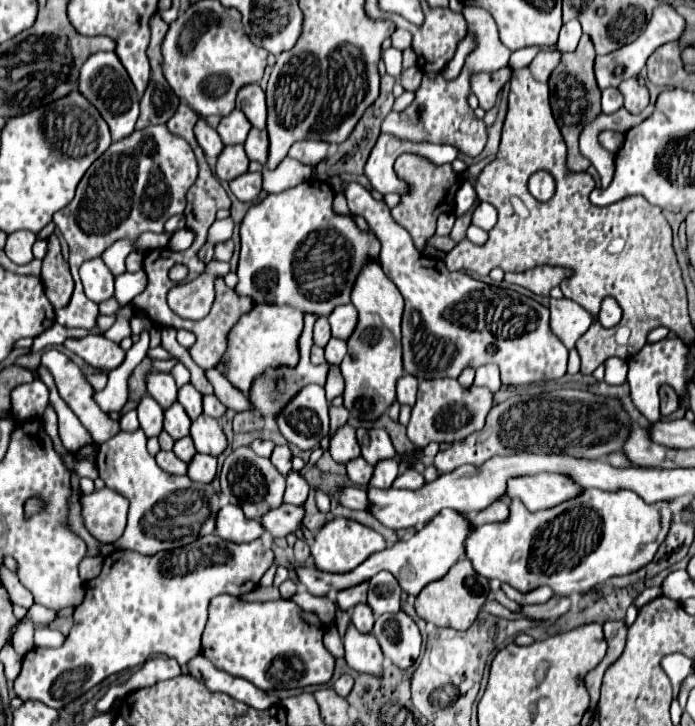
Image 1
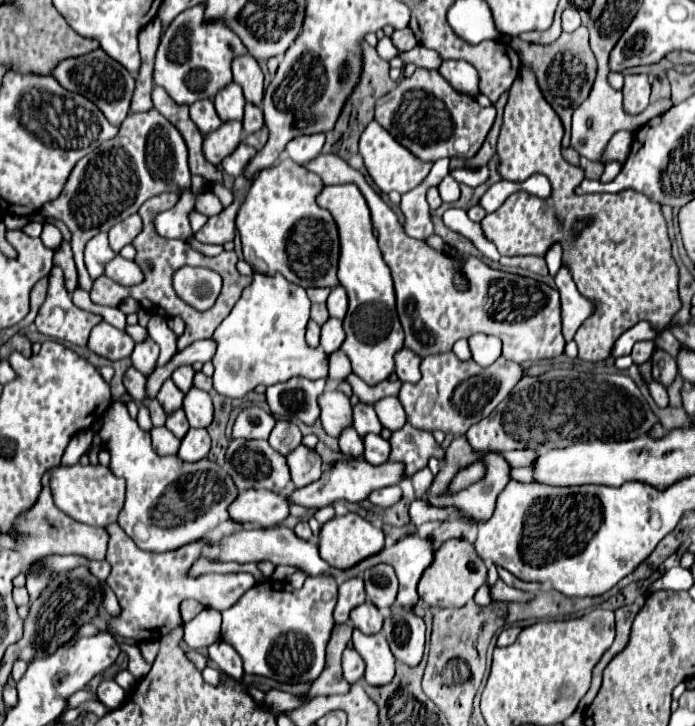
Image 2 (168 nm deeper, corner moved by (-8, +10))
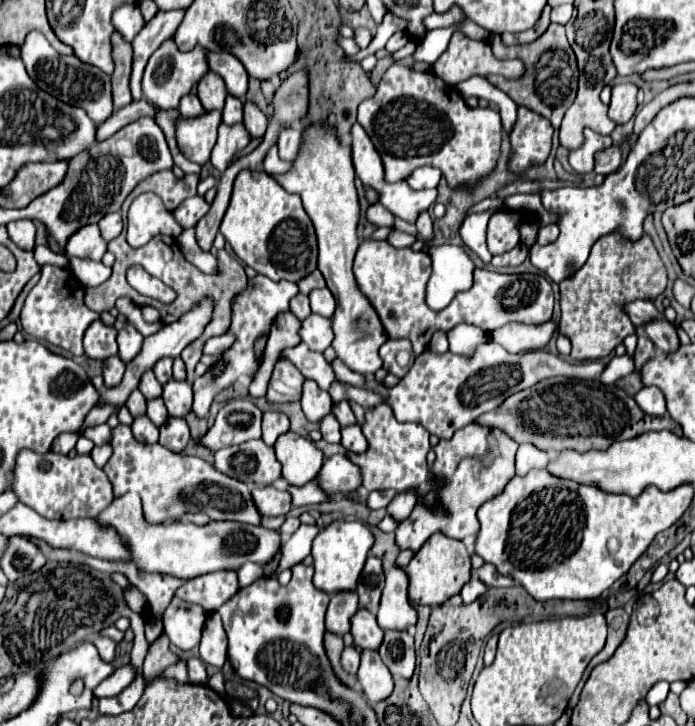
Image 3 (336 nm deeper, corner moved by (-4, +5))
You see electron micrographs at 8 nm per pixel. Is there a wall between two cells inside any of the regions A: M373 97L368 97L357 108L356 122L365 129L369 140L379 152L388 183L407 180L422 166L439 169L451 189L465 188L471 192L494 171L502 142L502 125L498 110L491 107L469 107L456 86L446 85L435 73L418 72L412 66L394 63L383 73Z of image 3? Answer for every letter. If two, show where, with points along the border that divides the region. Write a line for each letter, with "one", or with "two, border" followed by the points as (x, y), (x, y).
A: one

